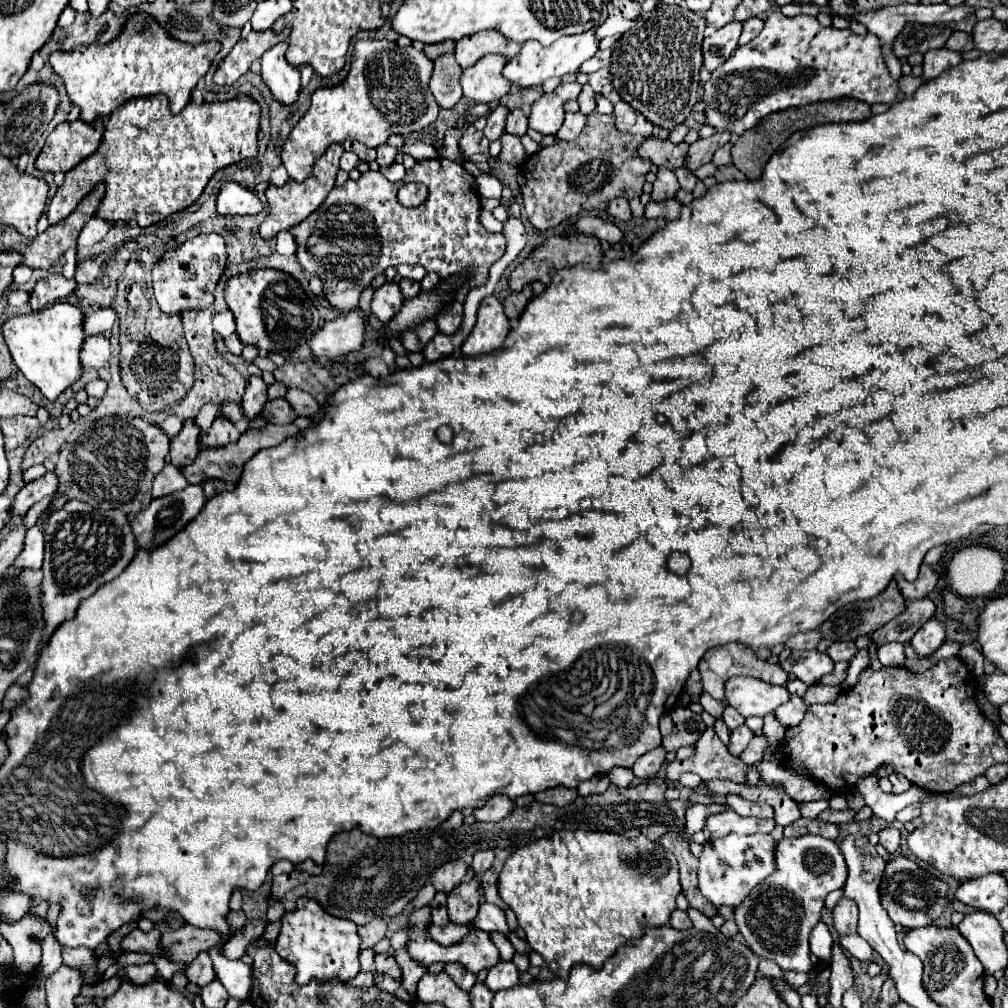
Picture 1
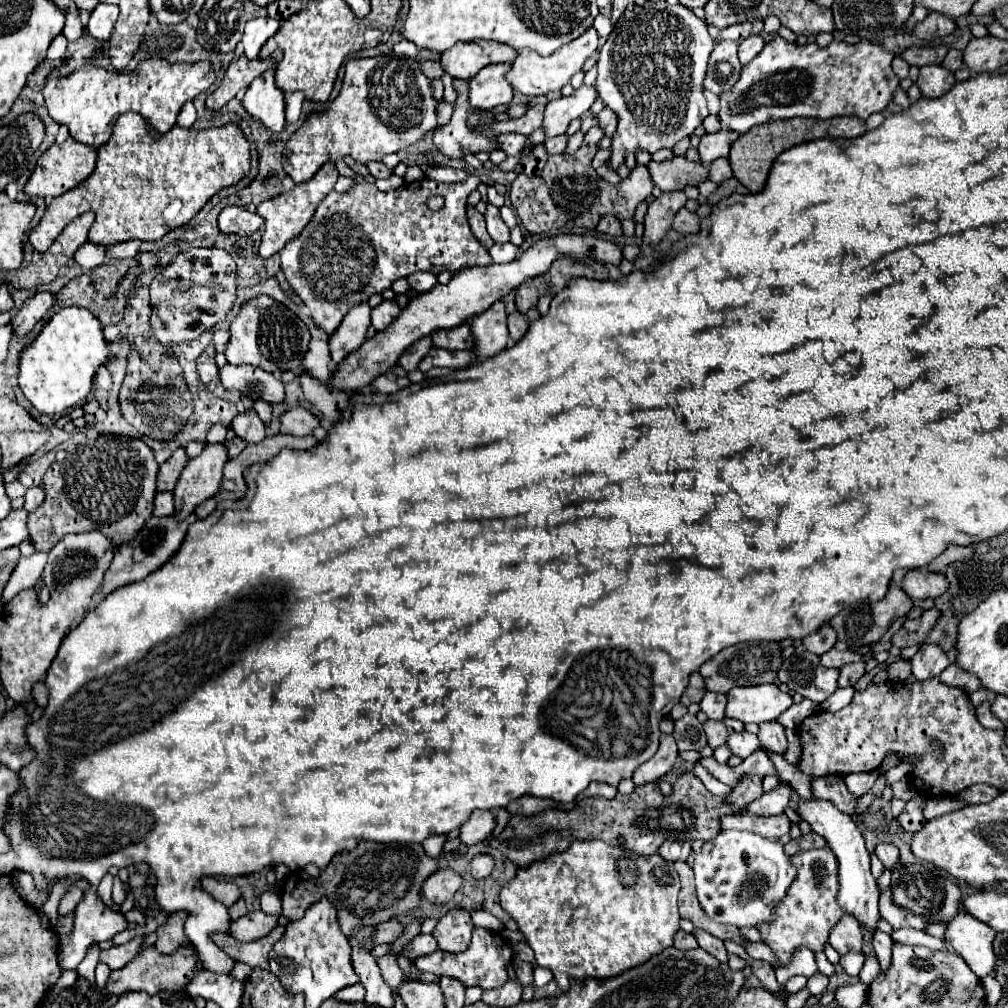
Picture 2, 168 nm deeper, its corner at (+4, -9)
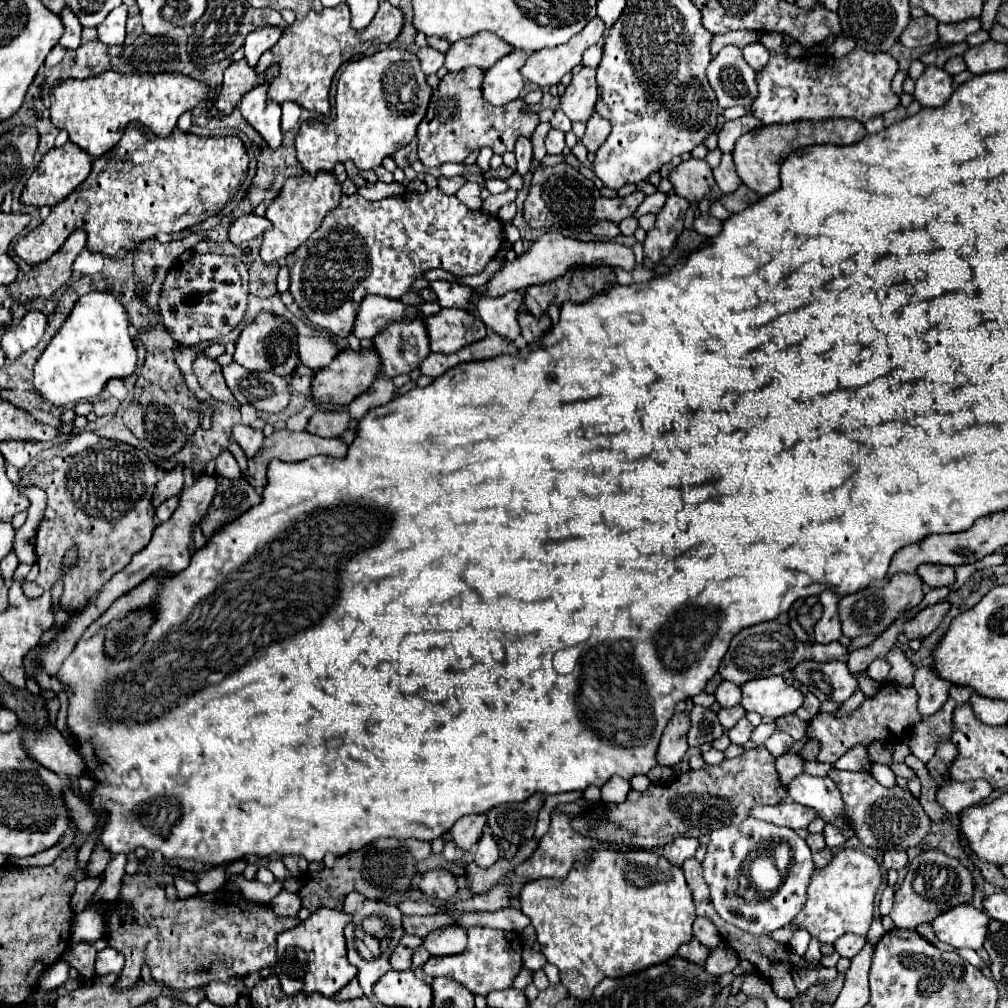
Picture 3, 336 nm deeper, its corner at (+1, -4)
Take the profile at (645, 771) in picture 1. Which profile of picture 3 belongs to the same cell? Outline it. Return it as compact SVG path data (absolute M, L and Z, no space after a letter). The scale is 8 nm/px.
M689 710L675 714L661 738L659 750L657 750L657 758L661 766L675 766L681 762L681 758L687 752L687 732L689 732L691 720L689 720Z

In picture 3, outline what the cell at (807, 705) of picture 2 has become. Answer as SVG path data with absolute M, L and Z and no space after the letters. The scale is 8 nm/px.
M761 724L761 726L757 726L755 730L753 730L753 734L751 734L751 742L755 742L757 746L759 744L763 744L771 734L775 732L775 724Z

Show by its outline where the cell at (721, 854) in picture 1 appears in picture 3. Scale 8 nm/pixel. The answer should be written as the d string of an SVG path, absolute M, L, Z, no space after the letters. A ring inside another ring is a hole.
M749 816L741 824L731 824L715 830L707 846L707 856L703 860L703 876L711 888L711 898L717 914L725 922L753 936L771 934L773 930L787 926L801 912L801 908L807 902L807 886L811 882L813 870L815 870L815 864L813 864L811 850L795 830L779 828L775 824L757 820L753 816ZM769 840L787 842L793 850L793 858L789 862L789 874L781 882L781 886L775 892L761 892L755 886L751 886L751 876L747 872L749 870L747 858L751 858L749 852L757 852L757 848Z

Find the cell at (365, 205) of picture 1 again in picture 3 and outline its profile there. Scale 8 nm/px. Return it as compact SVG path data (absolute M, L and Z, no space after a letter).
M429 188L425 194L405 192L377 202L369 202L359 194L343 196L339 206L327 214L309 240L299 246L295 254L287 256L287 268L291 274L289 292L313 326L325 328L339 338L347 338L353 332L359 304L367 294L401 298L413 282L431 268L443 268L459 278L481 274L487 262L499 254L503 242L503 224L497 216L483 210L471 210L457 196L447 196L439 188Z

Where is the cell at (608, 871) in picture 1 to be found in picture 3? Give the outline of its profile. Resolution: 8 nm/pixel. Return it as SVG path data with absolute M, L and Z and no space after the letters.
M601 848L593 852L591 864L573 864L565 880L541 878L523 884L519 894L521 912L531 918L537 930L537 942L549 964L555 964L561 974L561 984L573 998L589 1000L593 988L603 978L623 978L655 964L673 958L681 944L693 940L695 902L689 884L685 882L683 870L667 862L657 850L635 850L615 852Z

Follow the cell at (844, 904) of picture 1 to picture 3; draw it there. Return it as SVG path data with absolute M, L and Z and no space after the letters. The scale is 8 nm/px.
M845 934L843 938L839 938L835 942L835 950L837 950L839 956L851 960L851 958L855 958L861 952L861 948L865 946L865 942L867 942L865 938L859 938L855 934Z

